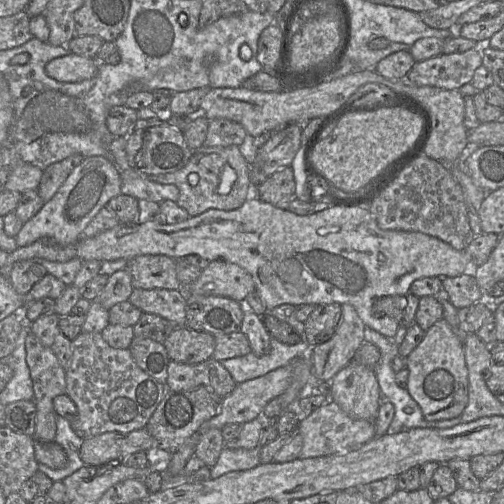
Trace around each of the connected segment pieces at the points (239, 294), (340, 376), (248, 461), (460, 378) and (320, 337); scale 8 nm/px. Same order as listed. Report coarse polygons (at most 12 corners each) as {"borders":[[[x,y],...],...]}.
{"borders":[[[210,261],[187,294],[245,303],[256,289],[237,264]],[[353,359],[332,378],[331,399],[375,422],[383,398],[374,369]],[[225,446],[211,479],[244,471],[260,464],[261,448]],[[444,318],[406,357],[427,421],[468,403],[463,342]],[[341,304],[314,307],[304,322],[311,347],[328,341]]]}

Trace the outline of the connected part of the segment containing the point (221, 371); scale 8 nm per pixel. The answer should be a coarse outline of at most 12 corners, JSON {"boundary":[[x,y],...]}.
{"boundary":[[170,361],[168,390],[212,389],[229,395],[237,383],[221,362]]}

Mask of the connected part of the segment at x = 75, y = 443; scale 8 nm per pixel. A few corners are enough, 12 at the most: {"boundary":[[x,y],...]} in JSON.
{"boundary":[[58,414],[55,442],[64,449],[67,464],[38,471],[53,482],[86,466],[80,457],[83,438]]}

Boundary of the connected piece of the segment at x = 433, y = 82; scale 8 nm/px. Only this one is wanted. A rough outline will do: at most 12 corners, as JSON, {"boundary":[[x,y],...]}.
{"boundary":[[480,45],[416,62],[416,85],[459,90],[483,61]]}

